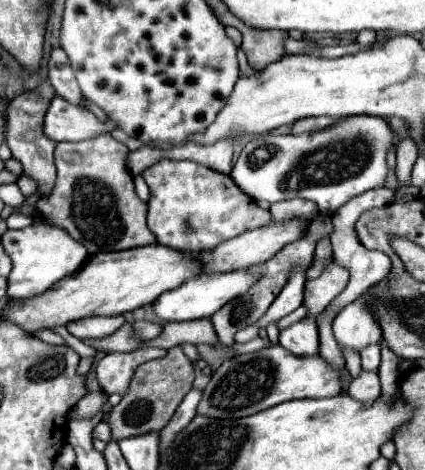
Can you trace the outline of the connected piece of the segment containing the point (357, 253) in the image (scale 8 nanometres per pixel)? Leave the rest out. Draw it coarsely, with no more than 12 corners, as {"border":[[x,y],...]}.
{"border":[[377,187],[333,215],[333,255],[351,279],[325,309],[337,315],[389,273],[391,259],[359,243],[353,223],[391,203]]}

